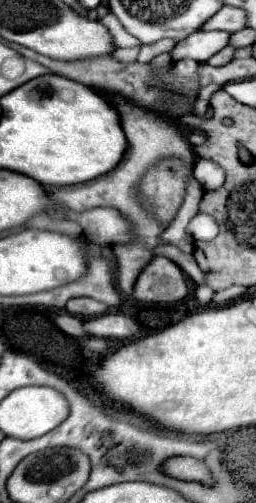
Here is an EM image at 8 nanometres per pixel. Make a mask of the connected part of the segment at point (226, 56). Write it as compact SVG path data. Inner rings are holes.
M227 46L227 48L223 48L221 52L217 52L215 56L211 56L207 62L209 62L211 66L223 66L223 64L229 64L229 62L233 60L233 54L235 54L235 48Z

